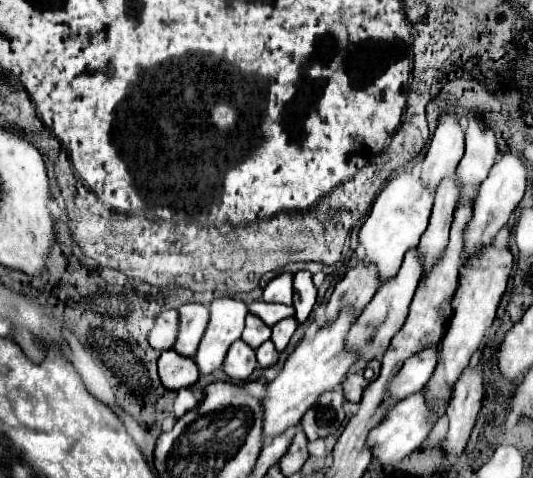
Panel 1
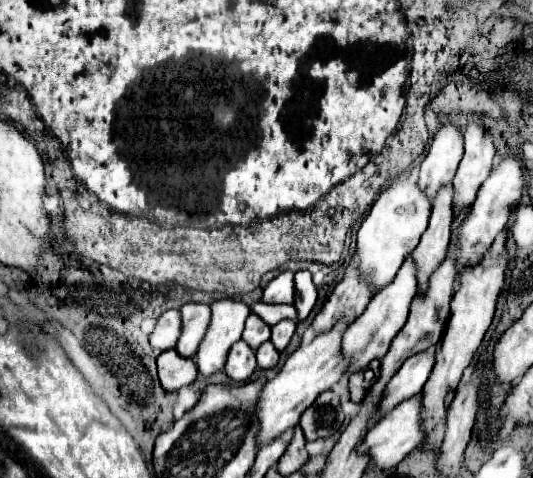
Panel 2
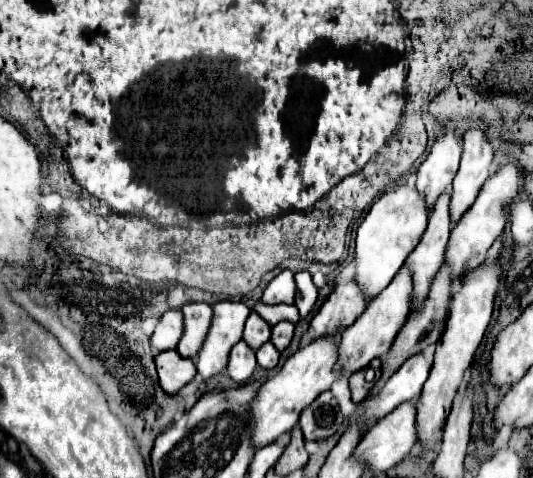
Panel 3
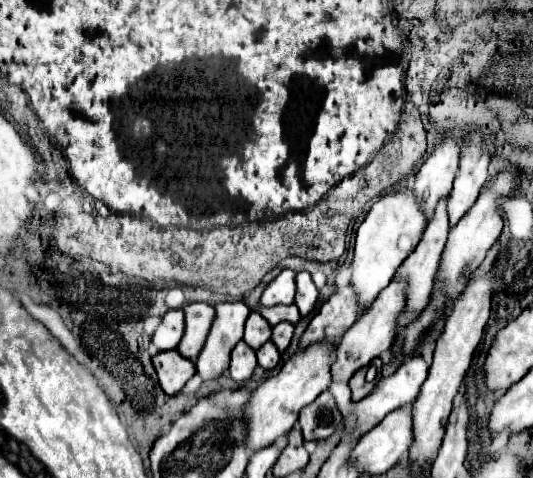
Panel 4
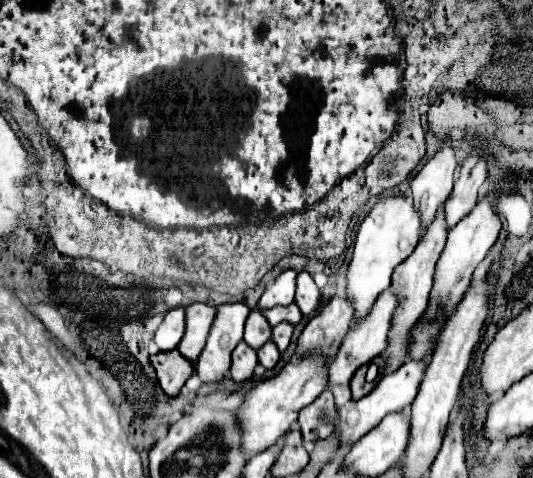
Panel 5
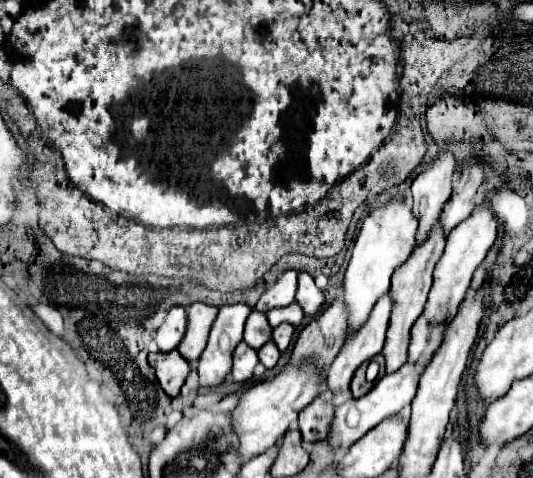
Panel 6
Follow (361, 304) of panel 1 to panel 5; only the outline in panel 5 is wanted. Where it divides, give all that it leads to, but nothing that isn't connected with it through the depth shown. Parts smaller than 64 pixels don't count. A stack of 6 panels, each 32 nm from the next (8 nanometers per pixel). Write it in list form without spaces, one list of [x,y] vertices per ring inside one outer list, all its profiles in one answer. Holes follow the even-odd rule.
[[[346,296],[332,298],[302,330],[296,346],[296,358],[304,356],[304,352],[312,352],[312,348],[320,348],[328,362],[336,356],[340,348],[340,340],[344,340],[348,328],[352,326],[352,306]]]

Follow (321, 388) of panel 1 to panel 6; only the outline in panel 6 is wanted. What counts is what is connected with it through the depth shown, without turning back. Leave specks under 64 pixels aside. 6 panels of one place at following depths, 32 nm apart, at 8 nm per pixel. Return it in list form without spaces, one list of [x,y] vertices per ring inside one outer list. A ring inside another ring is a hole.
[[[286,366],[274,380],[261,380],[248,388],[232,412],[232,430],[238,436],[238,452],[242,462],[266,452],[296,422],[298,412],[318,396],[320,374],[308,366]]]

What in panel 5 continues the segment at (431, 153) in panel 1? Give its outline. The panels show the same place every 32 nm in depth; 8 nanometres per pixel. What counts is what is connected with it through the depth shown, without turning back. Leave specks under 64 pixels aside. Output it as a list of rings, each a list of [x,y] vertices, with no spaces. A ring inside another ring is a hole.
[[[444,142],[444,146],[436,152],[436,156],[422,166],[422,170],[412,180],[412,194],[416,210],[422,218],[422,234],[426,232],[428,224],[436,218],[438,208],[448,200],[452,192],[452,180],[454,172],[458,168],[456,154],[450,142]]]

